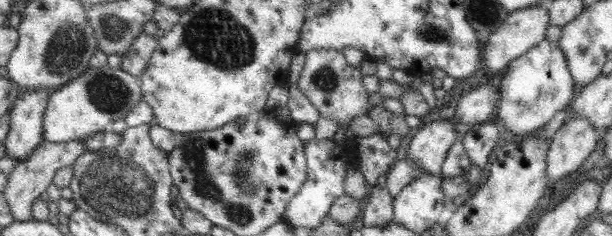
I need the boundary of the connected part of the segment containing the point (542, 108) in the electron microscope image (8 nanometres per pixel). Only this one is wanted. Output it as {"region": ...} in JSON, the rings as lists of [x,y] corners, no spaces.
{"region":[[[545,39],[509,62],[498,89],[500,100],[496,117],[503,122],[502,129],[525,138],[542,132],[553,116],[567,107],[574,98],[575,83],[558,43]]]}

